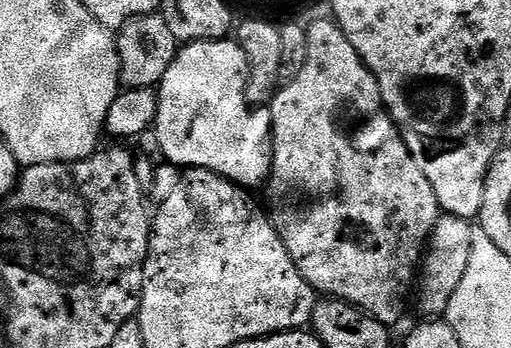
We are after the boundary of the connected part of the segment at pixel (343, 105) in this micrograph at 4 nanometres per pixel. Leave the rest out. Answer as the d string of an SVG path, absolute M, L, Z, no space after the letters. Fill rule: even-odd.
M331 18L328 19L316 19L311 24L307 24L306 30L308 32L308 44L306 45L306 62L302 65L302 69L298 73L298 77L294 77L294 81L283 84L280 90L277 91L270 104L270 110L272 112L272 174L268 176L266 184L266 192L272 198L272 211L270 207L270 218L272 223L276 227L278 237L282 241L282 245L286 245L286 253L290 253L290 261L294 261L294 265L298 269L298 273L302 273L302 277L312 286L313 291L319 293L324 297L331 297L340 300L342 303L351 303L352 306L360 308L370 317L374 317L380 323L385 323L390 329L395 328L395 323L399 321L404 315L404 310L408 307L408 294L413 294L414 284L418 279L418 268L421 266L425 250L428 245L428 239L432 236L432 230L437 221L441 217L441 209L438 205L438 197L434 197L434 189L430 189L430 181L426 181L426 173L422 173L422 169L418 169L418 161L414 161L414 157L410 153L410 149L404 144L404 138L400 135L400 130L396 128L390 116L388 116L388 110L384 107L382 101L382 93L378 89L378 81L372 76L372 70L370 70L364 62L358 57L358 53L354 49L354 45L350 45L350 41L346 37L346 33L342 33L342 29Z

